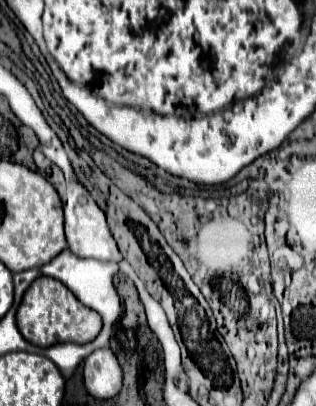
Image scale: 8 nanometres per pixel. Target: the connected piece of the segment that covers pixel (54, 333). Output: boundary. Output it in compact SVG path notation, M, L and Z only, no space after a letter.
M39 276L23 296L23 302L17 310L17 326L25 340L41 348L49 348L57 342L87 344L95 340L95 336L101 332L103 320L95 310L83 306L59 280Z

